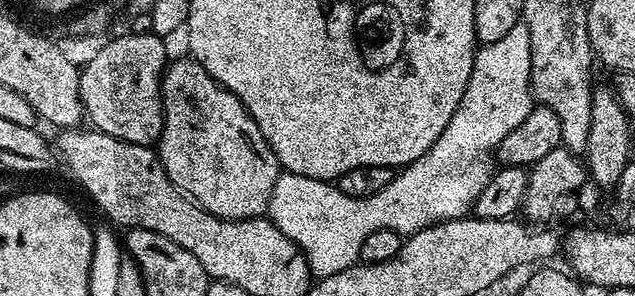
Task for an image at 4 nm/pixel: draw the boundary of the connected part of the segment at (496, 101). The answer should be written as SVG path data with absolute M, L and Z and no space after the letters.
M519 23L496 43L482 45L474 54L472 75L468 78L468 87L464 87L464 99L460 99L460 107L456 107L456 115L448 119L448 127L432 143L430 150L412 167L401 170L384 187L384 191L376 191L376 195L368 195L364 199L353 198L340 191L331 182L309 179L295 173L279 172L276 184L269 199L267 216L284 235L288 235L302 249L309 263L311 274L318 279L328 275L339 274L340 271L357 264L360 259L360 248L364 239L372 235L372 231L391 229L403 235L420 231L424 227L434 225L437 221L451 221L457 217L467 216L473 210L476 199L484 187L488 187L491 177L496 172L496 153L504 135L520 127L524 119L528 119L530 110L536 102L530 92L530 72L532 71L532 39L528 36L528 27Z

